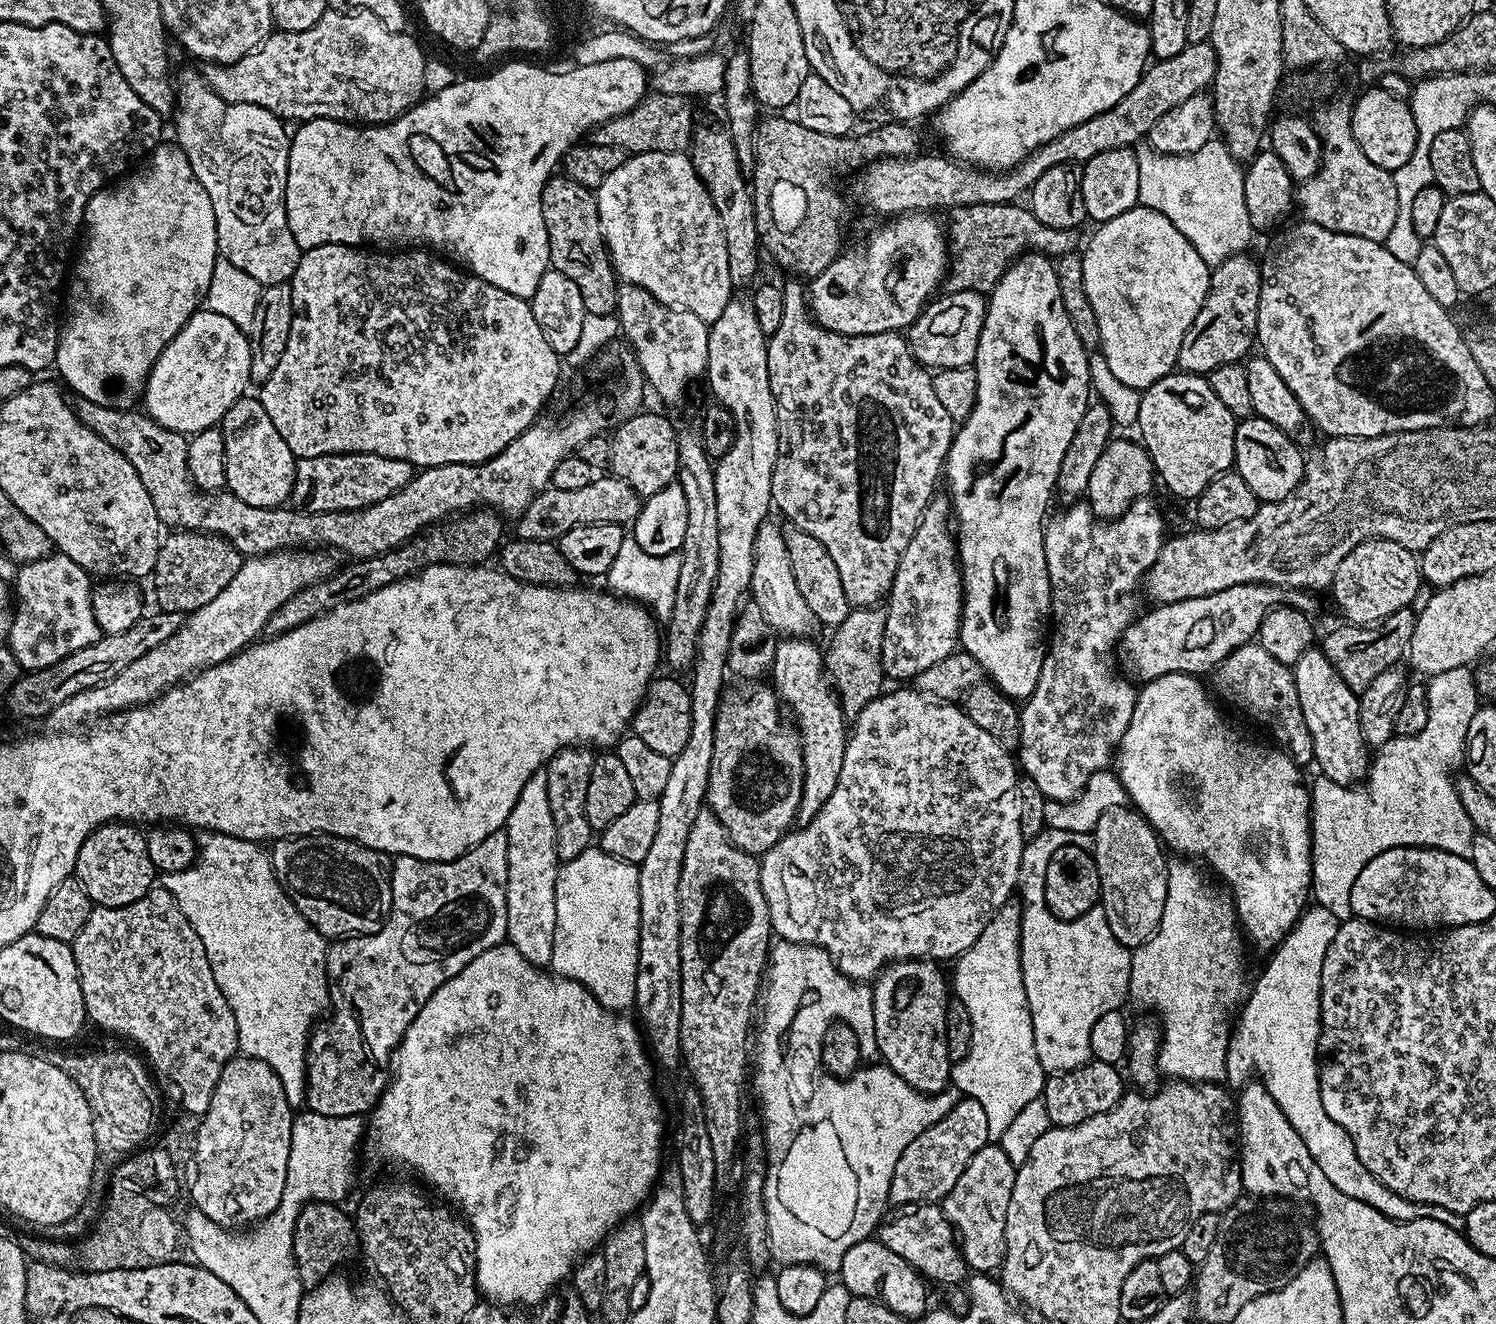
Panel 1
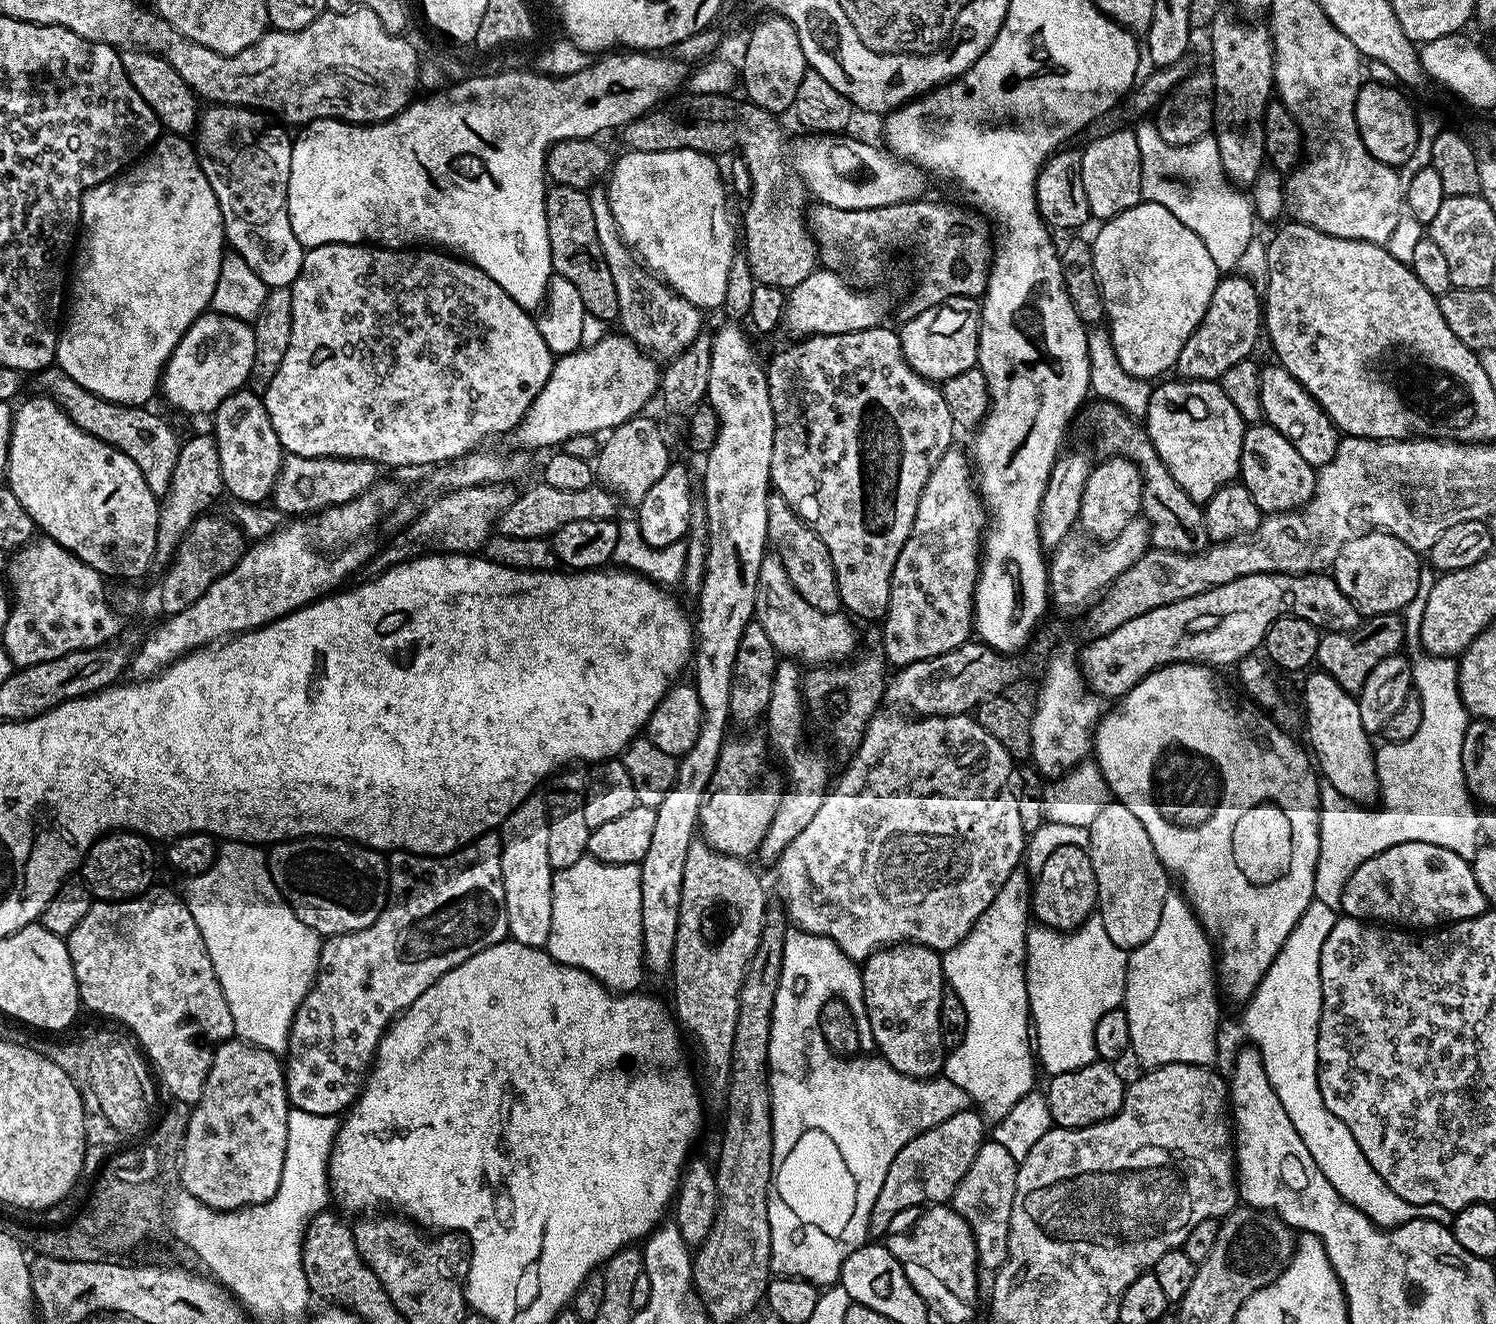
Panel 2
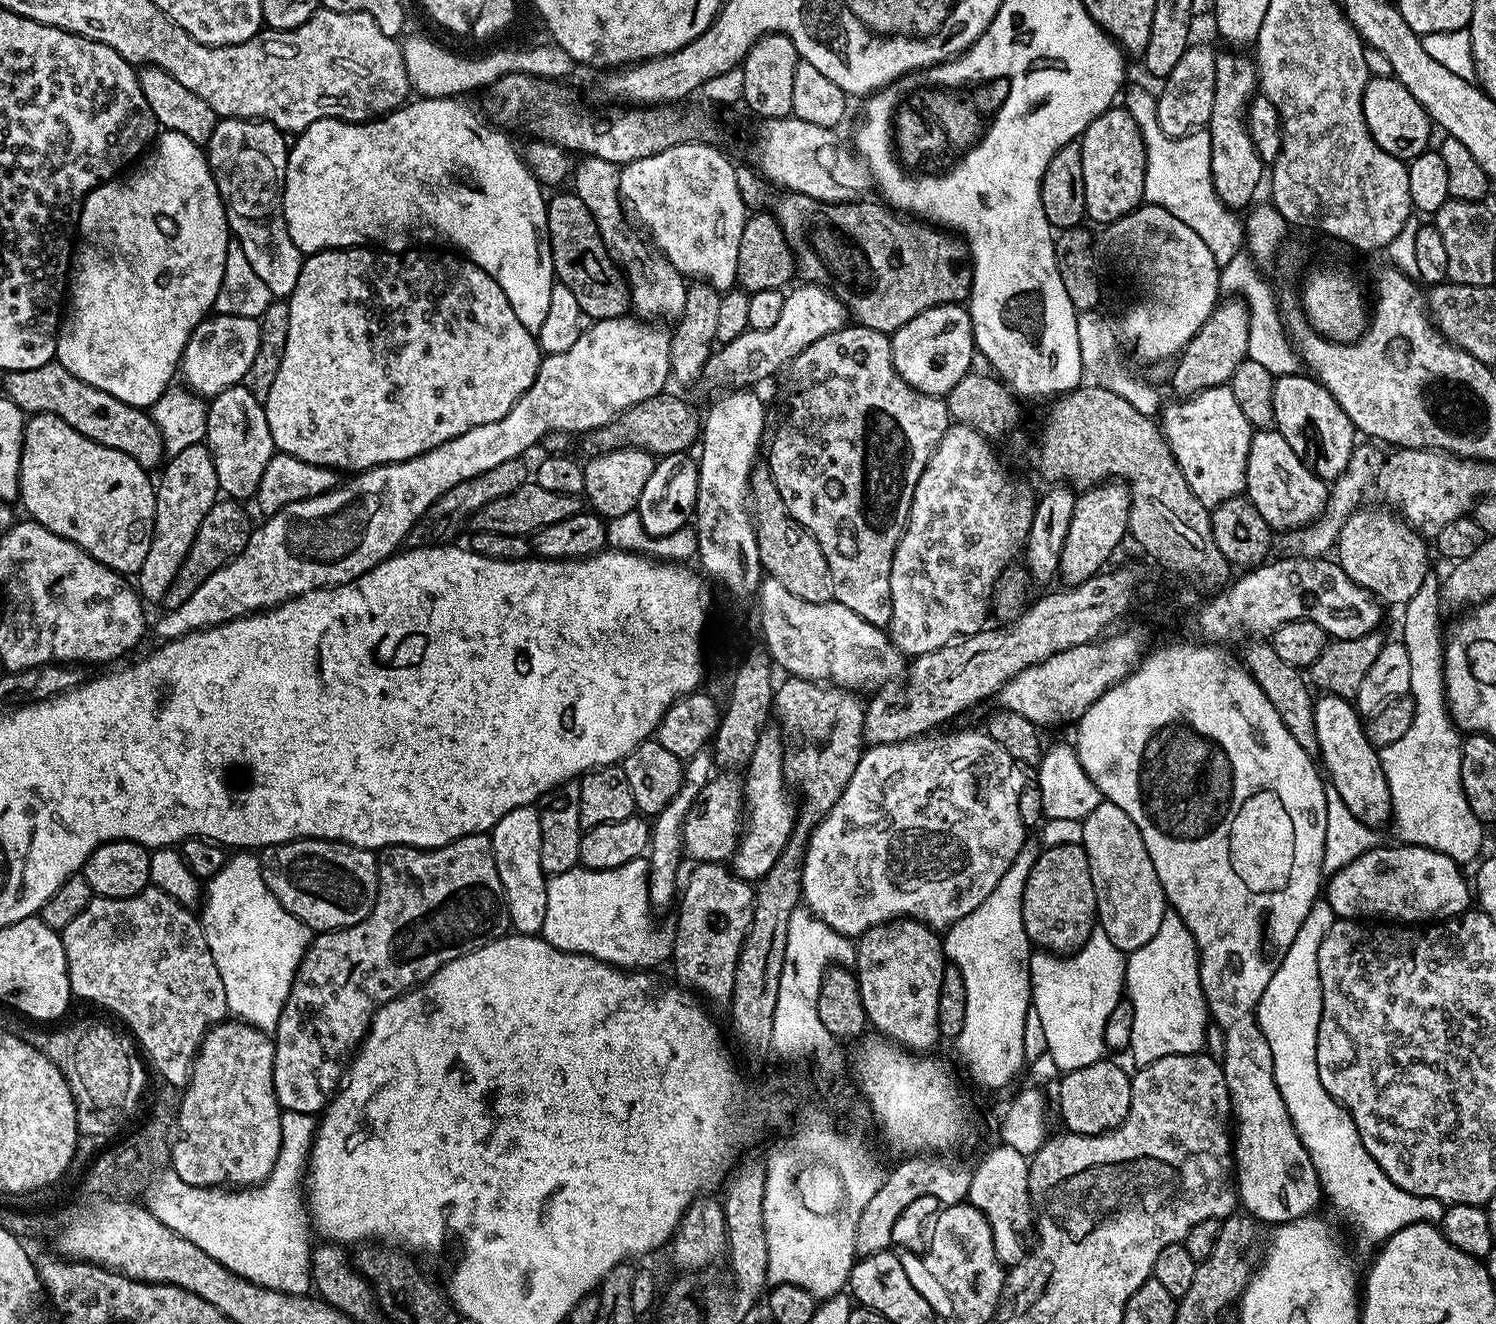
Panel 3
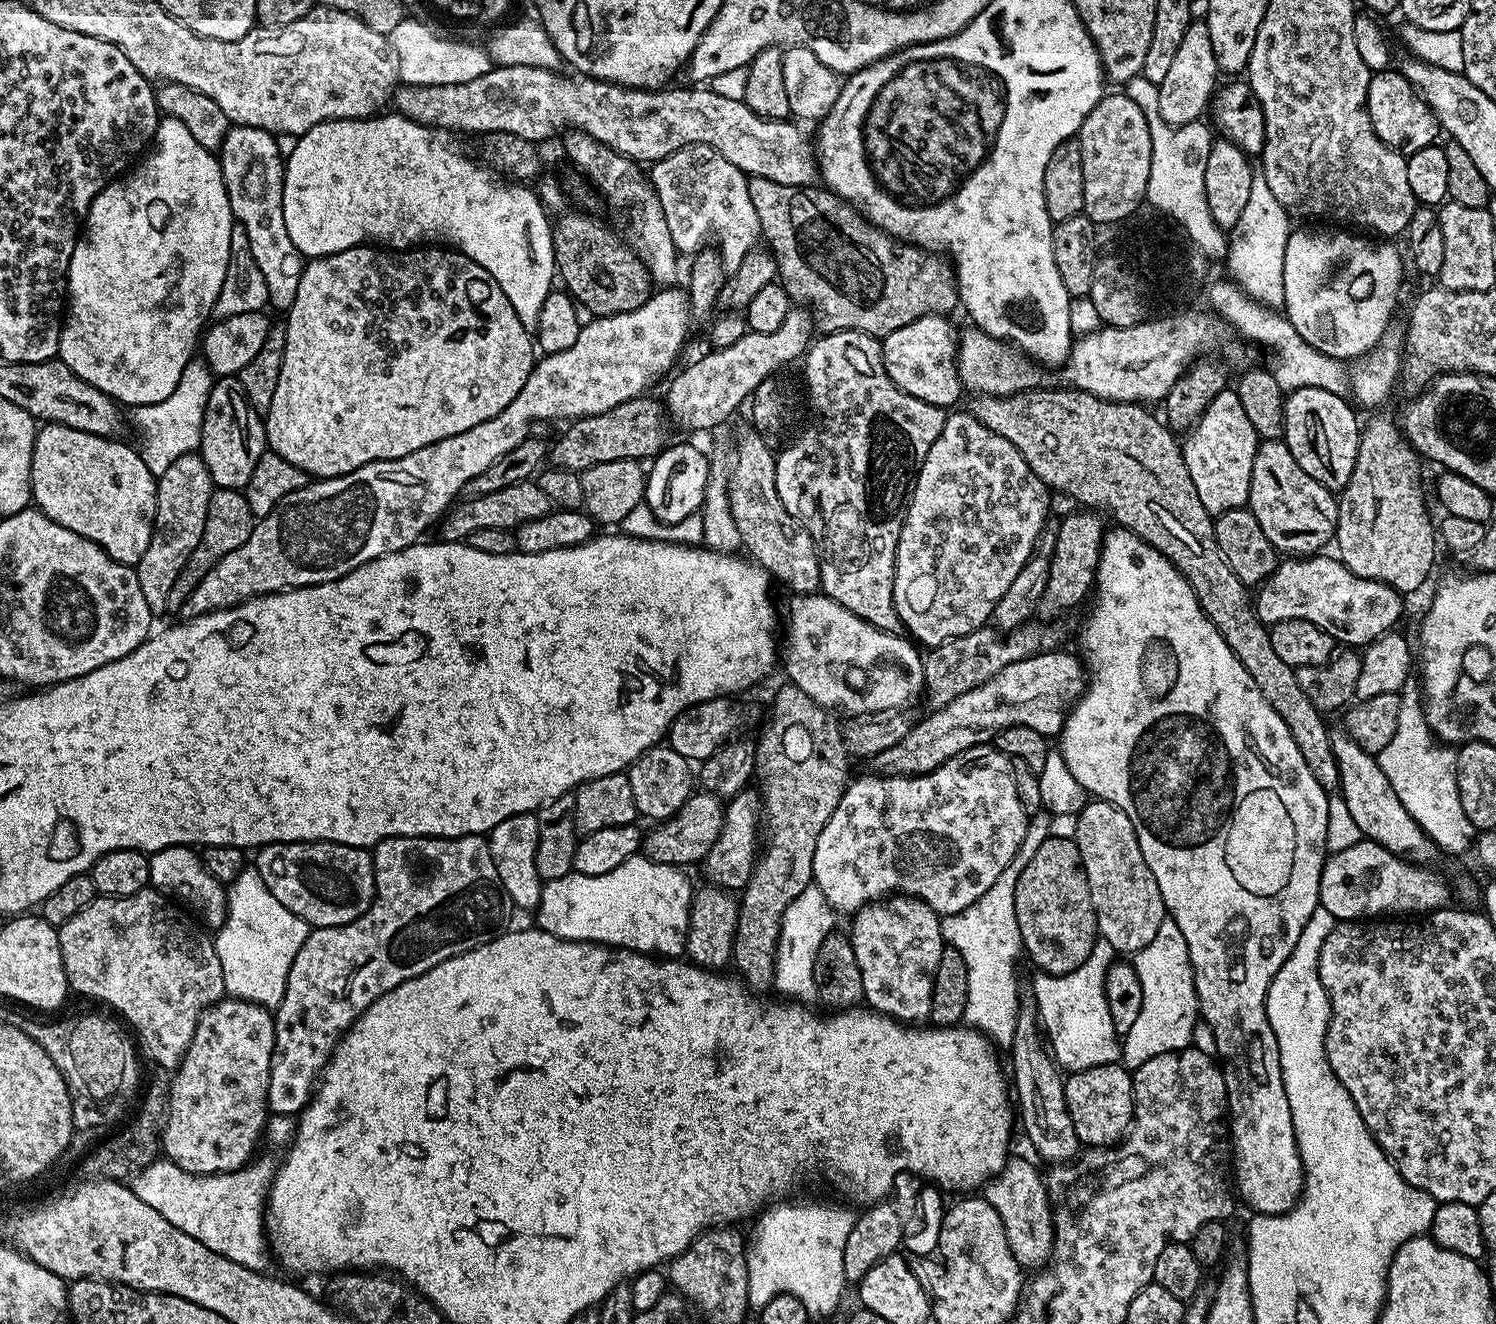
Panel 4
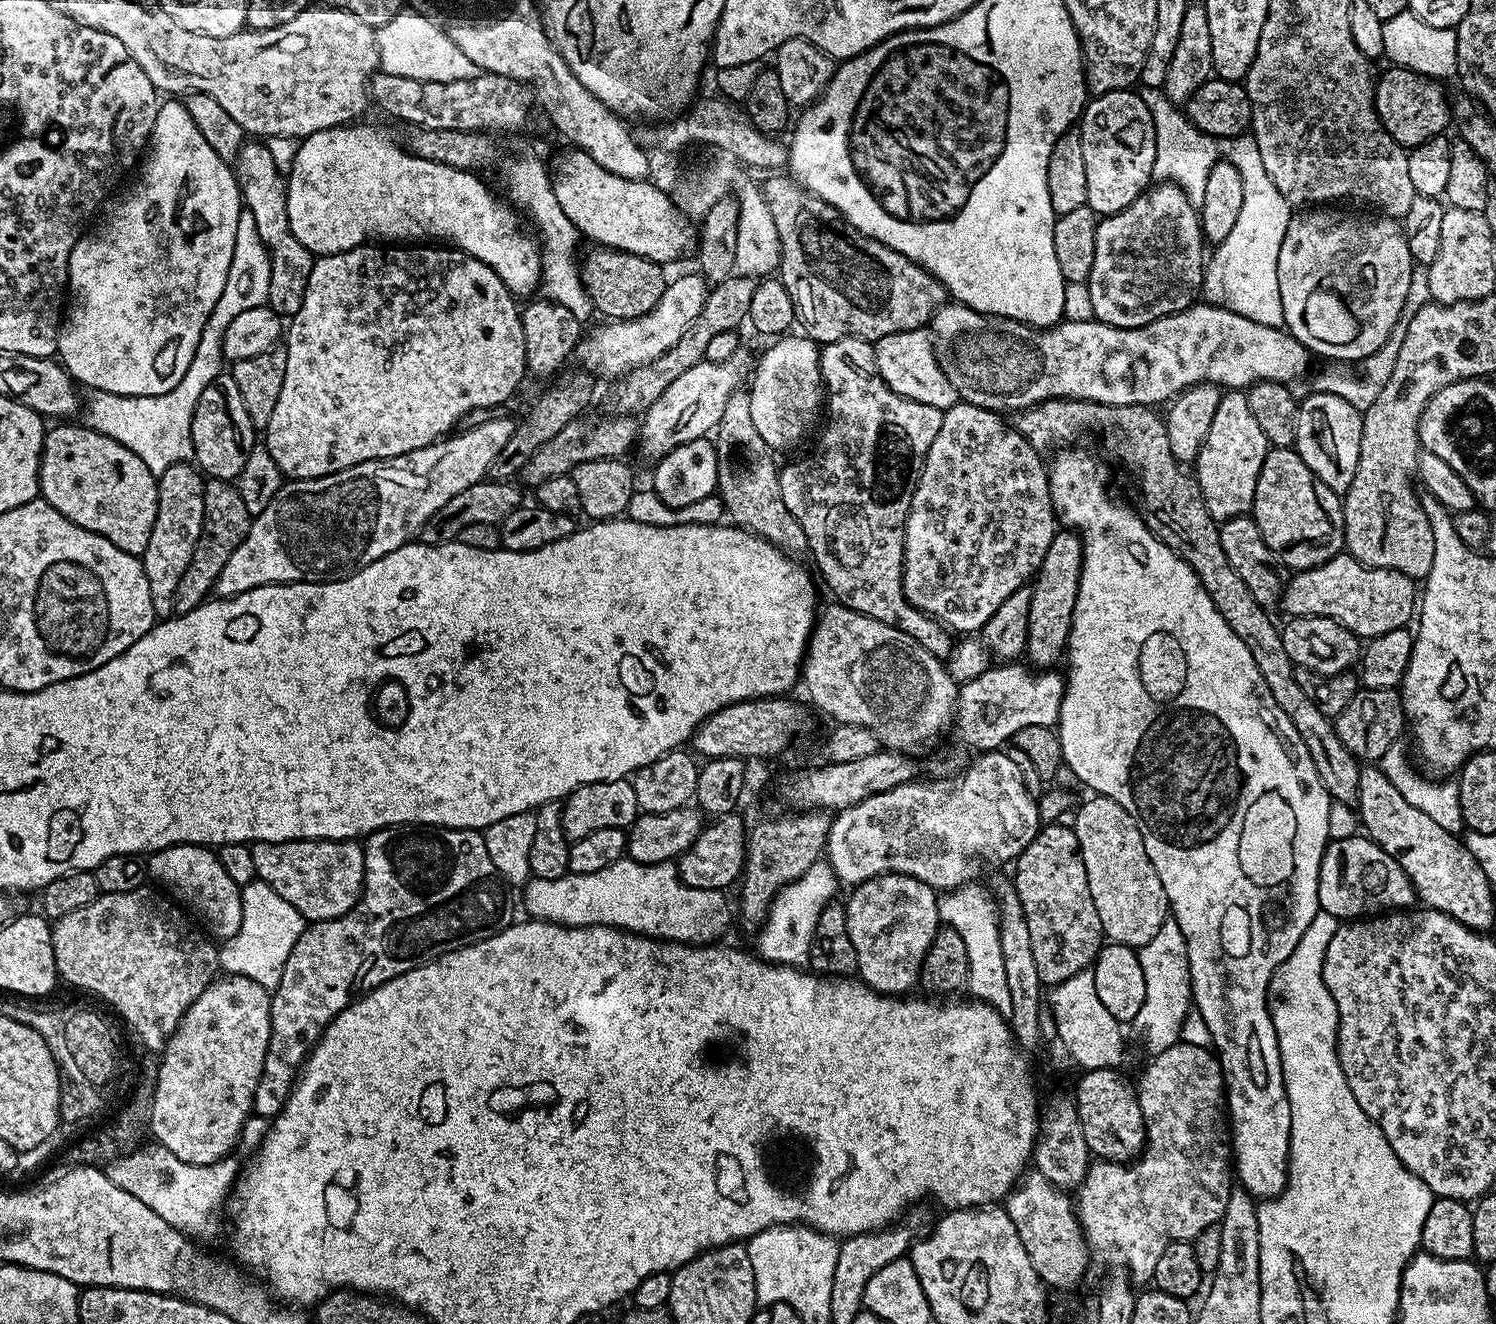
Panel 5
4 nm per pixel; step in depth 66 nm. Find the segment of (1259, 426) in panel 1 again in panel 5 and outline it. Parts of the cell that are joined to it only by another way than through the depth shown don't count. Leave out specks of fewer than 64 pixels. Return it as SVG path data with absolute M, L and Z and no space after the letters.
M1295 447L1272 448L1269 451L1258 474L1250 515L1258 530L1262 530L1266 546L1285 569L1313 568L1345 551L1341 497L1312 473Z

